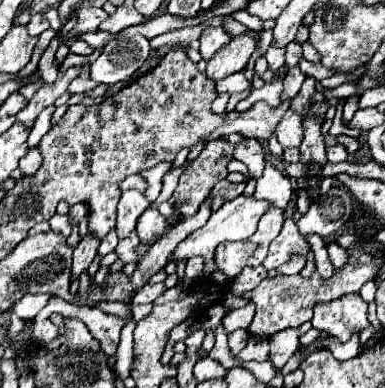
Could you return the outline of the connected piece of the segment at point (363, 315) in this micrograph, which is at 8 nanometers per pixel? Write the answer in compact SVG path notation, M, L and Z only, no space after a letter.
M347 294L331 302L319 302L311 320L313 328L329 332L341 342L347 342L351 334L369 326L367 302L359 294Z

